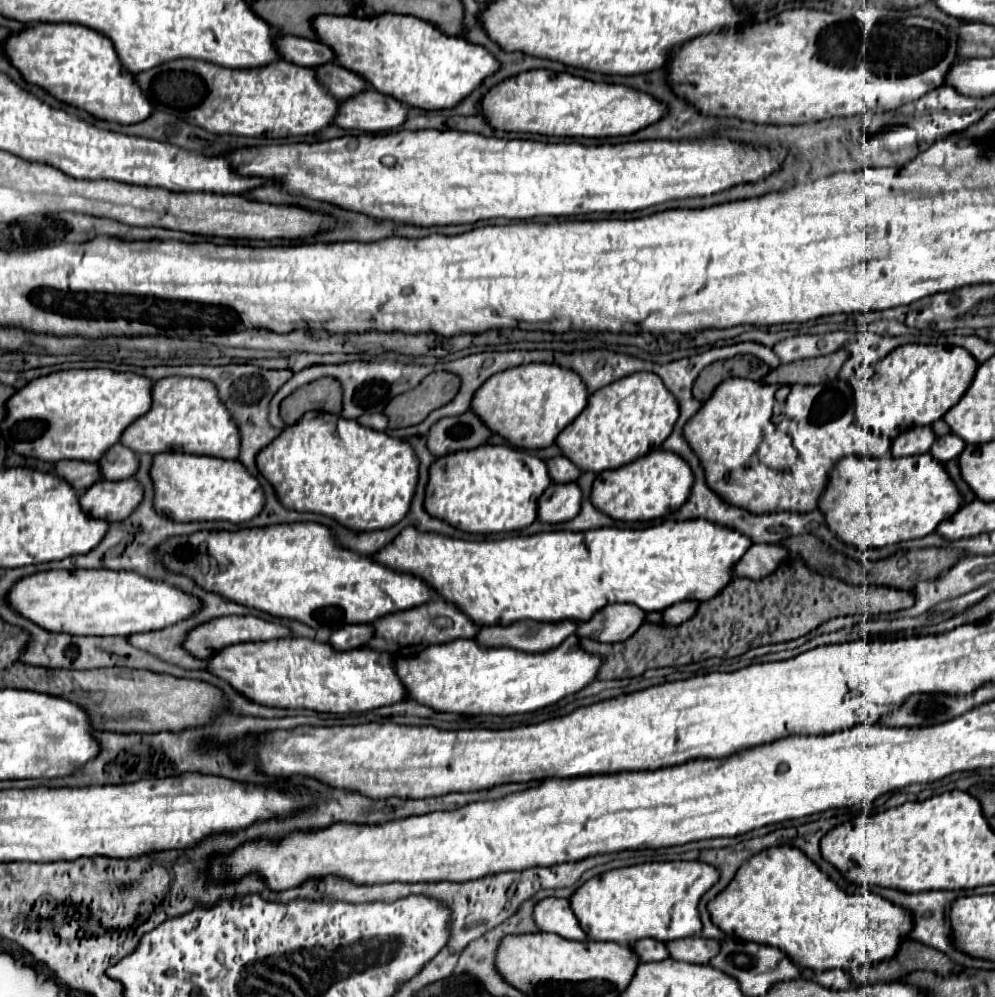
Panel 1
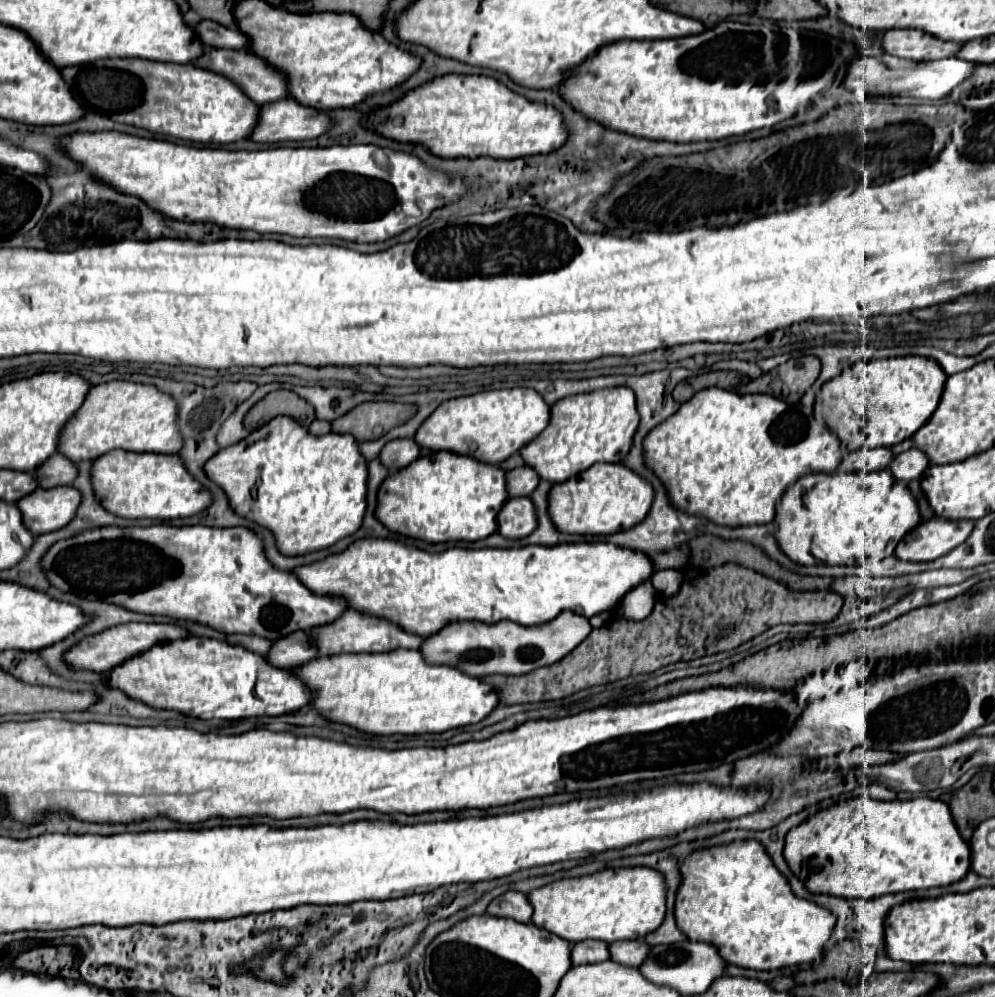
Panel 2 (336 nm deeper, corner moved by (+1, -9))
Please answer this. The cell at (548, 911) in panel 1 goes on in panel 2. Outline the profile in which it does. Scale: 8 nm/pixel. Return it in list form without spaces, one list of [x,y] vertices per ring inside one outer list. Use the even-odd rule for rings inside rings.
[[[508,890],[506,894],[494,898],[488,904],[486,914],[490,914],[490,916],[504,916],[504,918],[512,918],[516,922],[528,924],[530,916],[532,916],[532,906],[526,900],[526,894],[516,892],[516,890]]]

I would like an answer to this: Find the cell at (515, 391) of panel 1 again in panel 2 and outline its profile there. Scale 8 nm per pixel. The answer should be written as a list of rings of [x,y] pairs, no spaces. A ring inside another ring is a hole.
[[[530,388],[490,390],[442,402],[418,428],[414,440],[428,450],[450,450],[478,458],[486,464],[500,464],[534,440],[550,420],[550,406]]]

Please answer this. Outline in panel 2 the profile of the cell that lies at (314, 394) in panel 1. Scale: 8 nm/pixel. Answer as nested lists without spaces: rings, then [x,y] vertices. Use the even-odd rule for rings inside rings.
[[[276,390],[266,394],[260,402],[256,402],[250,412],[244,418],[246,430],[258,430],[260,426],[264,426],[266,422],[270,422],[276,416],[290,416],[292,420],[296,420],[300,426],[310,426],[310,422],[316,418],[314,408],[302,400],[300,396],[296,396],[290,390]]]

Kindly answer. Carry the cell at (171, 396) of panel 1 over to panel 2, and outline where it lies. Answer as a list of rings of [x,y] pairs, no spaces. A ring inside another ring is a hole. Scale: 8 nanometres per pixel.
[[[114,380],[114,382],[92,386],[82,402],[82,408],[78,408],[78,414],[74,414],[74,418],[66,422],[66,428],[62,428],[58,440],[58,452],[70,458],[72,462],[80,462],[80,460],[94,460],[114,448],[122,448],[130,452],[178,454],[178,450],[182,448],[182,438],[178,432],[178,410],[174,400],[168,394],[162,394],[158,388],[146,384]]]

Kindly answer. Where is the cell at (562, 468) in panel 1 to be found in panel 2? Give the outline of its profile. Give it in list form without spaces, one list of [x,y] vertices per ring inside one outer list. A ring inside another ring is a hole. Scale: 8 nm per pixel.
[[[520,466],[508,472],[508,490],[510,498],[514,496],[530,496],[538,486],[540,478],[530,466]]]

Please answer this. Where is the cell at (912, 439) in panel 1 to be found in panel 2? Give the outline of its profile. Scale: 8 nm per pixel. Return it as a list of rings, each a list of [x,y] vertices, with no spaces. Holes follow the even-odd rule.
[[[874,448],[874,450],[858,450],[848,454],[842,464],[840,470],[852,472],[852,470],[860,470],[860,472],[876,472],[876,470],[884,470],[888,468],[892,460],[892,452],[888,448]]]

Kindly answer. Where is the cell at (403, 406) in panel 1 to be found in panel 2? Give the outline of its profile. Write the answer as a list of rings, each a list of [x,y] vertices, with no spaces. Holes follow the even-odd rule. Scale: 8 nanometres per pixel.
[[[364,402],[332,422],[332,432],[350,434],[356,442],[380,438],[390,428],[408,422],[416,406],[396,402]]]

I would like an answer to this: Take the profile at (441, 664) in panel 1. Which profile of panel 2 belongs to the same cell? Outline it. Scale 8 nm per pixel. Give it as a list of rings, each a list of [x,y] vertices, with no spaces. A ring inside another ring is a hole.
[[[392,650],[380,654],[342,654],[342,656],[318,656],[306,666],[296,666],[294,674],[318,690],[318,698],[310,702],[312,708],[322,714],[328,722],[346,724],[360,732],[368,734],[426,734],[426,732],[444,732],[450,728],[462,728],[476,724],[486,718],[498,706],[498,694],[492,686],[470,678],[460,670],[450,666],[430,666],[424,662],[418,650]]]

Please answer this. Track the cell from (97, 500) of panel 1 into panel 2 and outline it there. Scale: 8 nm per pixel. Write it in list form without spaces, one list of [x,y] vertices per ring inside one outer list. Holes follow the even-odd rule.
[[[56,486],[50,490],[34,490],[18,500],[24,526],[34,534],[46,534],[68,524],[80,504],[80,492],[72,486]]]

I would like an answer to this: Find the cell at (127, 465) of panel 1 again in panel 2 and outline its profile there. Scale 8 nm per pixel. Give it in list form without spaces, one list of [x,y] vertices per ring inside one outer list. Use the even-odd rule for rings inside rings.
[[[54,454],[54,458],[48,458],[34,470],[34,478],[40,488],[54,488],[54,486],[64,486],[72,484],[76,478],[76,466],[62,454]]]

